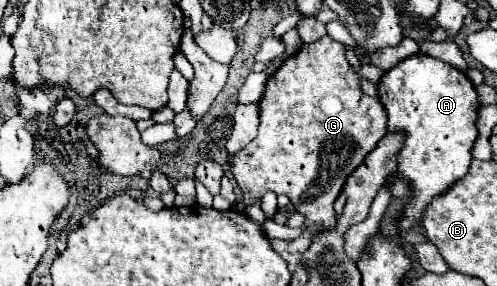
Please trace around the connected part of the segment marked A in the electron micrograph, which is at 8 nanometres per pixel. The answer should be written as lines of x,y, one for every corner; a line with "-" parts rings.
415,54
405,60
401,60
397,66
387,70
379,82
379,100
383,102
387,116
389,116
389,130
405,132
407,140
403,150
399,152
399,172
411,182
413,194
411,194
411,204
405,210
405,218
401,220
401,230
409,230
421,216
431,198
435,194
441,194
445,188
449,188
455,180
463,178
469,170
469,164
473,160
471,150
477,138
477,110
479,110
479,100
475,86
471,80
457,68
449,66
443,60
431,58
427,54

